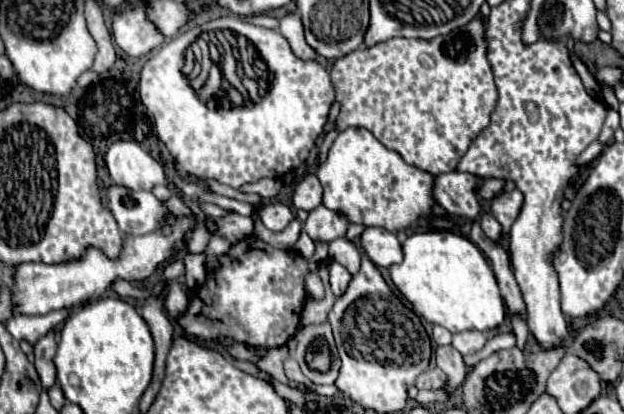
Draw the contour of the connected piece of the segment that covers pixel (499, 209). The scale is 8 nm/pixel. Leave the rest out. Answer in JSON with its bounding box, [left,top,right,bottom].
[491,190,523,234]

